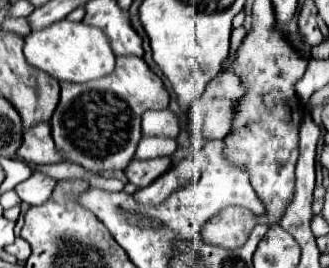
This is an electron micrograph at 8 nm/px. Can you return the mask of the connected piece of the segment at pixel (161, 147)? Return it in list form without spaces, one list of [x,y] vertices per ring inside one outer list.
[[[145,136],[137,146],[135,158],[157,158],[157,156],[171,156],[177,148],[175,138],[165,136]]]

